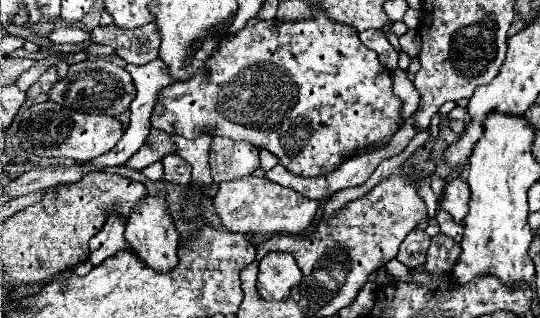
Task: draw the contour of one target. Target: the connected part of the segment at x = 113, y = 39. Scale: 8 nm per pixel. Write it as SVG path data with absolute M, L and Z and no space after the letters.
M148 23L136 29L120 29L116 25L108 25L108 27L96 27L90 33L90 41L84 45L52 45L52 47L42 47L42 51L52 49L64 53L78 53L90 43L110 45L126 63L146 65L158 57L160 33L156 29L156 23Z

